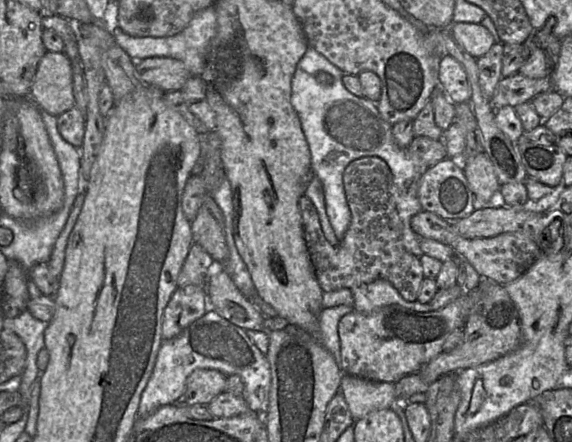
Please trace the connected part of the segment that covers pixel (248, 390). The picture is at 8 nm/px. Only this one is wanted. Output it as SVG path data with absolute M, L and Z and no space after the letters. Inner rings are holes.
M208 311L177 337L162 339L152 374L141 394L137 418L147 418L162 406L180 402L186 380L196 369L214 369L226 376L240 376L244 382L242 396L250 411L258 416L267 413L271 387L271 370L267 356L251 341L246 330L215 311Z

